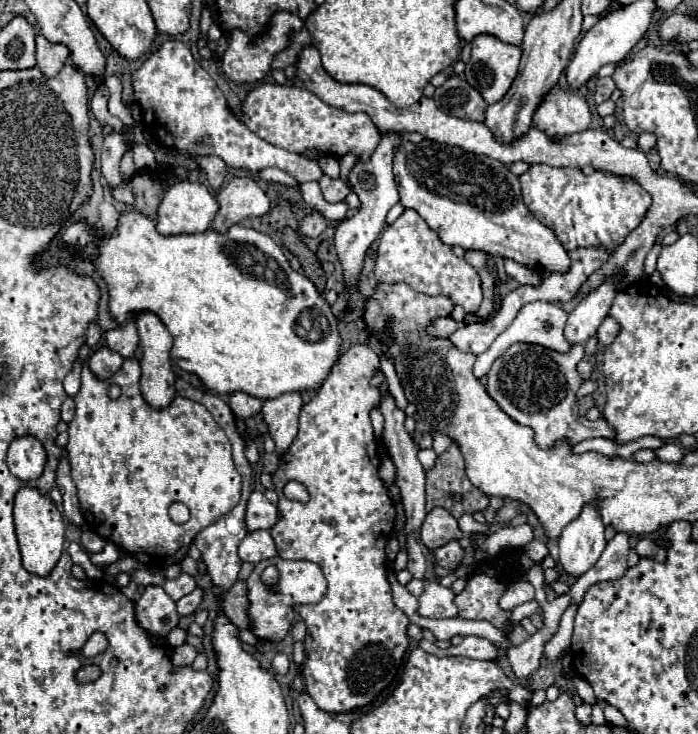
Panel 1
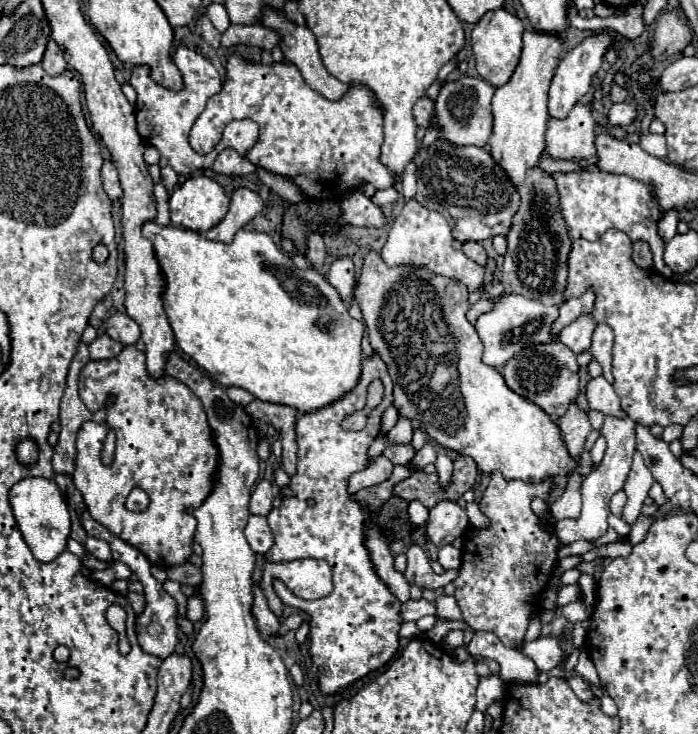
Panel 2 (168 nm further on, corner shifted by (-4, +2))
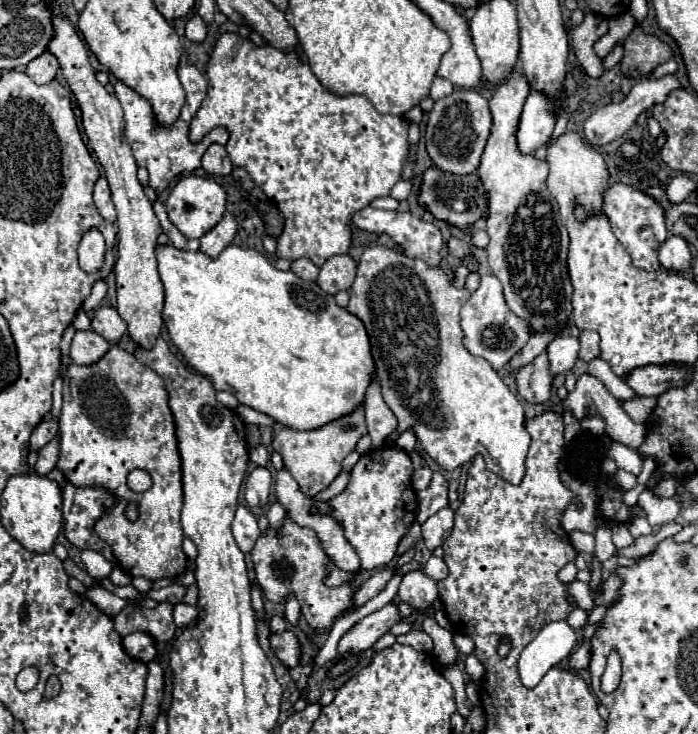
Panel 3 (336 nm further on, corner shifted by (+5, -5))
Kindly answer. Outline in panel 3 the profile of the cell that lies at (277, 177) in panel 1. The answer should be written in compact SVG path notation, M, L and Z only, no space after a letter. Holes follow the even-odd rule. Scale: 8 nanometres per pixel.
M212 144L204 158L202 158L202 168L212 174L212 176L228 176L232 174L232 162L228 158L228 152L220 144Z

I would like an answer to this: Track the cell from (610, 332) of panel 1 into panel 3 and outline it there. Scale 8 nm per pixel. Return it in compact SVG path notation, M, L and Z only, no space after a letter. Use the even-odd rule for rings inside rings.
M580 332L580 352L578 358L590 362L600 356L600 336L596 332Z

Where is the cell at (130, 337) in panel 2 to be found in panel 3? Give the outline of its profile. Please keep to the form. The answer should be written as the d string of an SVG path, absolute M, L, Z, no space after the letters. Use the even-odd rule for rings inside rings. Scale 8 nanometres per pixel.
M102 306L94 312L92 330L102 338L106 338L110 344L118 344L120 338L126 334L126 322L118 316L116 308Z

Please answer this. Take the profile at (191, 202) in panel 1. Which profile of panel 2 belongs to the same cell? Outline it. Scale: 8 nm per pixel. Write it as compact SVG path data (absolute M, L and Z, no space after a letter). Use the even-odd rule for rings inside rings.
M189 177L169 197L171 223L191 231L209 231L227 213L229 197L211 177Z

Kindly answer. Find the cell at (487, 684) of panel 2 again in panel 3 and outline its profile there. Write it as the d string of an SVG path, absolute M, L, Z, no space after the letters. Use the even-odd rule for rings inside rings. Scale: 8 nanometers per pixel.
M394 602L386 604L382 610L366 616L358 624L354 624L340 640L338 652L340 654L358 654L372 648L382 634L386 634L396 622L400 622L400 610Z

